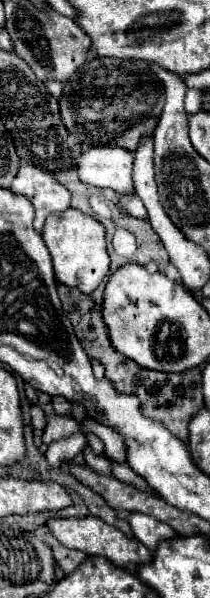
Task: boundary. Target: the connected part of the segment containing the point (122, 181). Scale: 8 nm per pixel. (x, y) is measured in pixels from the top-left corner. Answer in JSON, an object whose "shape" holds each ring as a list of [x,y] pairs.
{"shape":[[[89,147],[77,159],[77,173],[83,183],[107,187],[117,193],[135,193],[133,153],[121,147]]]}

